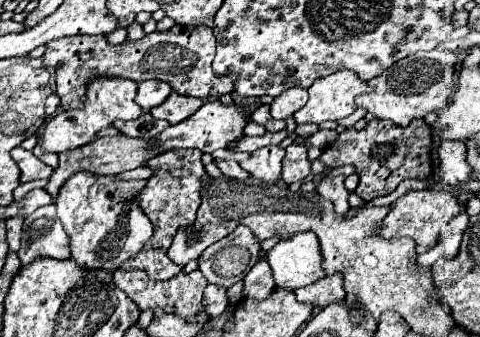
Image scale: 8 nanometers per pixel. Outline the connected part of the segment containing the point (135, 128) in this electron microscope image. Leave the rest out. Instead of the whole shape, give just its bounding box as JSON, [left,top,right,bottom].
[112,112,170,138]

